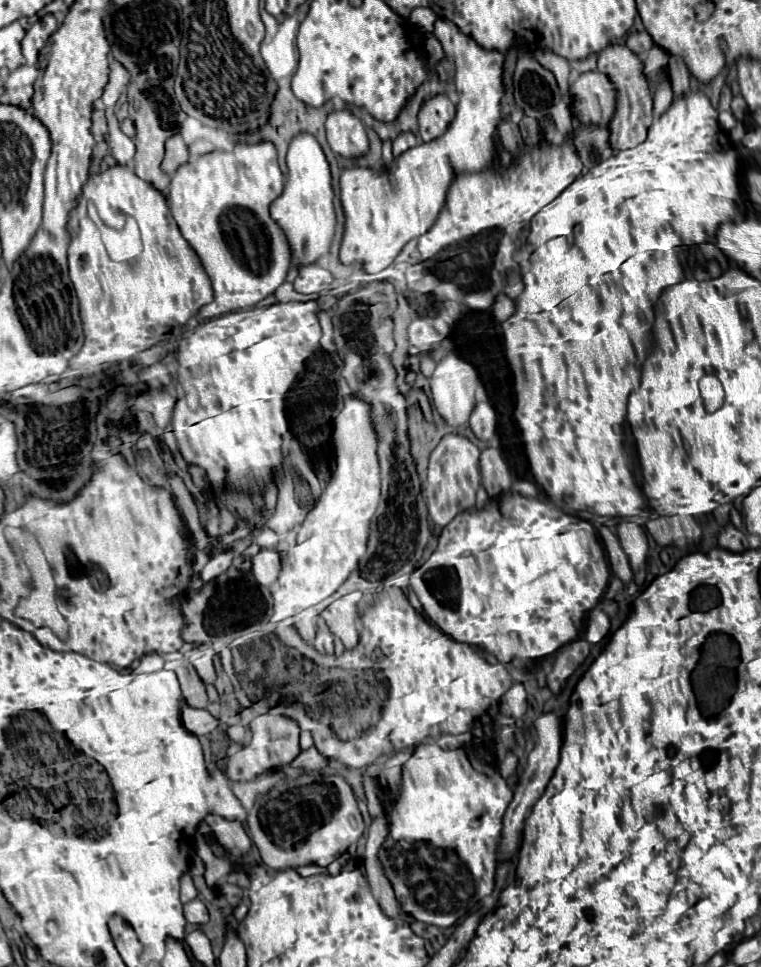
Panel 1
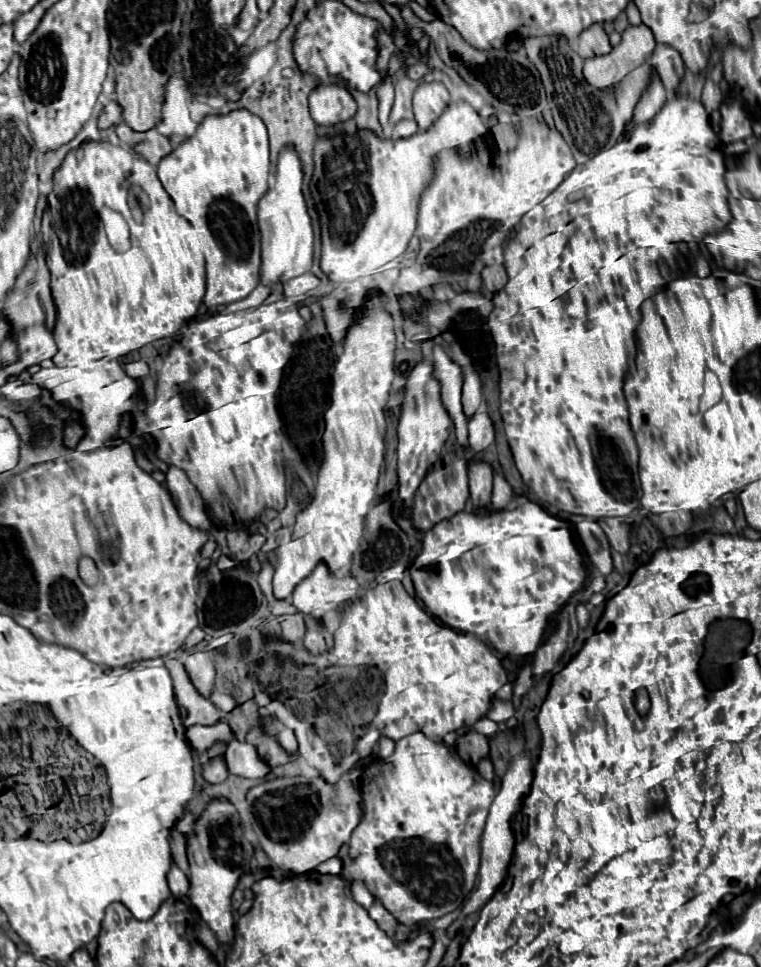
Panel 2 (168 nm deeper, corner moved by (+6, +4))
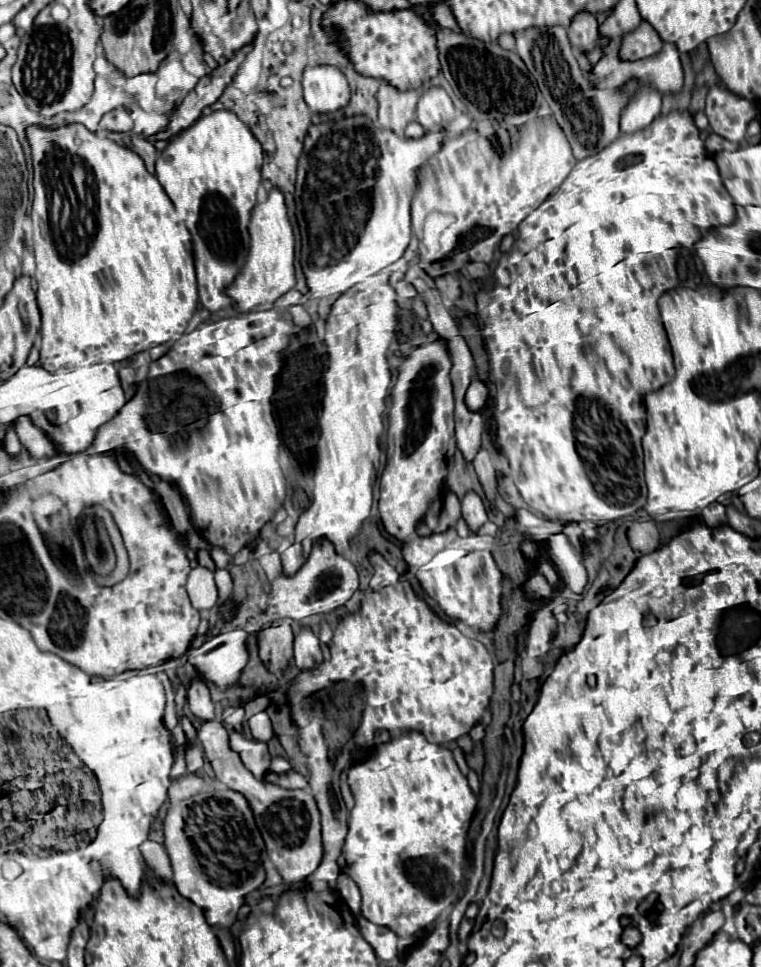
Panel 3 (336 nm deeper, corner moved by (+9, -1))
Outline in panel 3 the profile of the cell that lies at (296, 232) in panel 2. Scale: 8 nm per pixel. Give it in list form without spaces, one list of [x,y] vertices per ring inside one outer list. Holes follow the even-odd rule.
[[[274,187],[264,203],[258,203],[252,209],[250,221],[250,253],[244,269],[236,281],[226,289],[226,295],[234,299],[236,311],[254,311],[268,309],[278,297],[290,291],[296,285],[294,269],[294,231],[288,219],[288,209],[284,203],[284,193]]]

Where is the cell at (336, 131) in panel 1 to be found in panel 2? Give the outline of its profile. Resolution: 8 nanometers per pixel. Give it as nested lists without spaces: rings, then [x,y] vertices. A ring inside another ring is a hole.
[[[319,84],[309,94],[309,110],[317,124],[329,126],[349,120],[357,112],[357,104],[345,86]]]

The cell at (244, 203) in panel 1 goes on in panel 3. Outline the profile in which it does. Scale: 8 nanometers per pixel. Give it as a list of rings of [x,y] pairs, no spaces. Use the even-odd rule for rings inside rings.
[[[212,111],[202,115],[192,127],[178,133],[168,147],[156,159],[156,177],[168,197],[172,199],[180,219],[184,219],[188,231],[192,233],[194,243],[194,261],[196,261],[196,277],[198,277],[198,293],[200,303],[208,311],[220,311],[232,305],[232,299],[226,295],[226,287],[230,287],[236,275],[242,271],[248,249],[248,223],[250,211],[256,205],[256,191],[262,183],[262,145],[250,131],[250,127],[240,121],[240,117],[232,111]]]

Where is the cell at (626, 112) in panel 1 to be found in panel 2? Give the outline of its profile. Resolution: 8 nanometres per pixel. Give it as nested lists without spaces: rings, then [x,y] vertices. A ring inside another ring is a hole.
[[[591,24],[579,34],[577,52],[581,58],[591,58],[591,56],[601,56],[611,52],[611,44],[603,30],[603,24]]]

